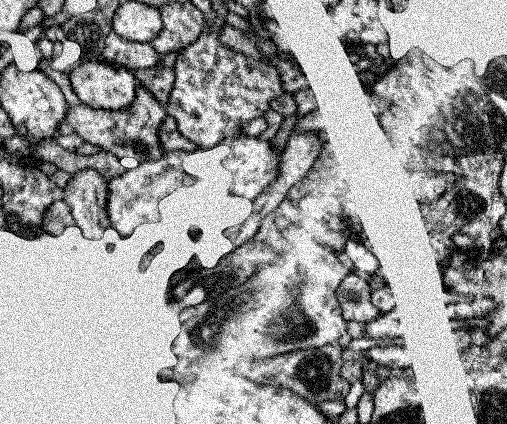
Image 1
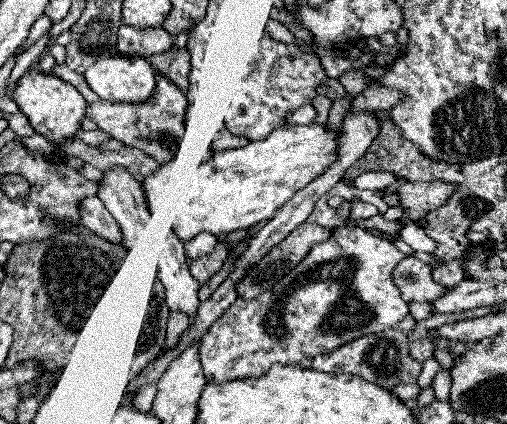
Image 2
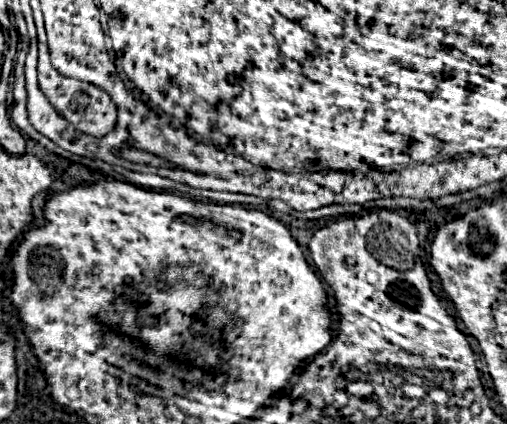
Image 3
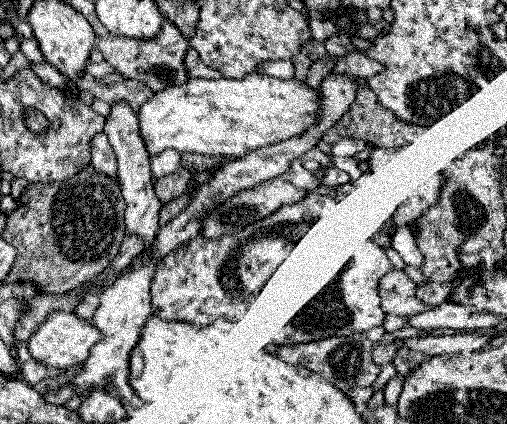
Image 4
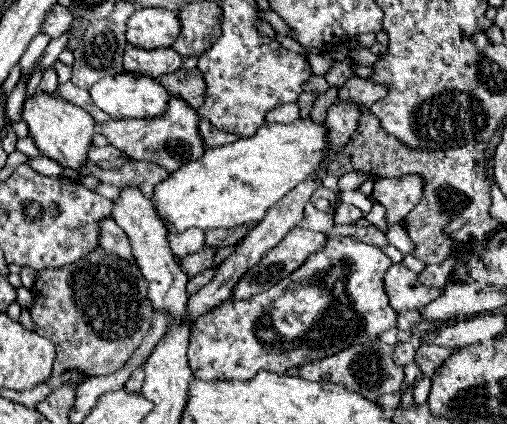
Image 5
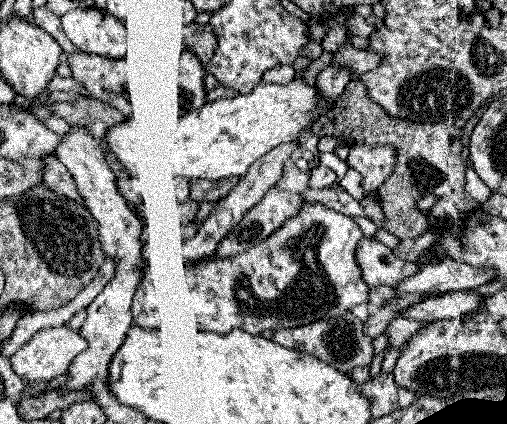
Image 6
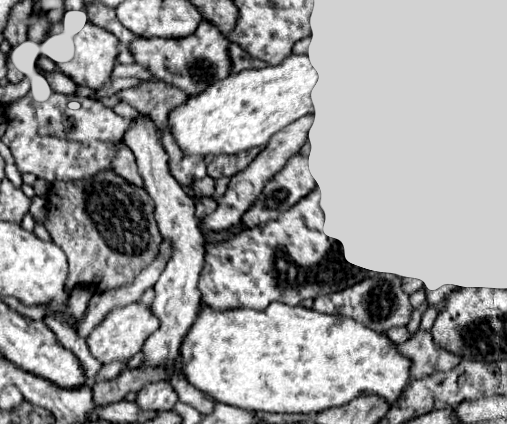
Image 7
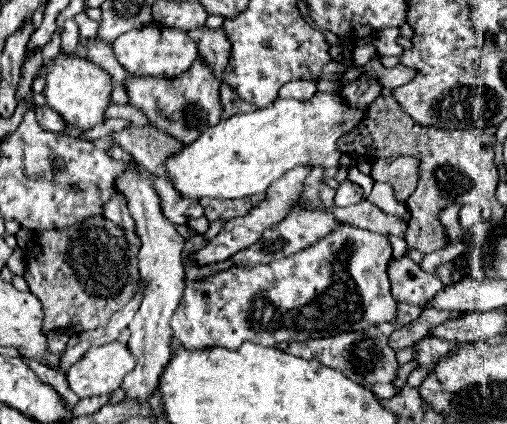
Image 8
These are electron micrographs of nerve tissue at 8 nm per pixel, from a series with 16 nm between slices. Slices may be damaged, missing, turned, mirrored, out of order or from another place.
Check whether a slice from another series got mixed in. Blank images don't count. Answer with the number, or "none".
3

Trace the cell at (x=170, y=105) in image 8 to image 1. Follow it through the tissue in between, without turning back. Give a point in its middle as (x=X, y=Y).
(x=132, y=135)

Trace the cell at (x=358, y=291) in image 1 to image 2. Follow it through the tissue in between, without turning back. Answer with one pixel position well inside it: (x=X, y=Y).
(x=414, y=277)

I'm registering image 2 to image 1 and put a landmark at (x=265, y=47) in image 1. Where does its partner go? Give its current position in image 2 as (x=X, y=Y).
(x=304, y=36)

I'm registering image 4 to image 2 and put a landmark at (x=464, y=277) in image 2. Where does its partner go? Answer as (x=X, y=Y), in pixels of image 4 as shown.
(x=444, y=300)

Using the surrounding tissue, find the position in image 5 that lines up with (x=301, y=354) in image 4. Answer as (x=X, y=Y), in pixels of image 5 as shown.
(x=320, y=370)

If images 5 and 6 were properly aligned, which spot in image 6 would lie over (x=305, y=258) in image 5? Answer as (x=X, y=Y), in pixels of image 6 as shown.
(x=280, y=220)

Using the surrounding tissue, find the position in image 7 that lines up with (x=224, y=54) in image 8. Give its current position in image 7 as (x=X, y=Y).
(x=230, y=18)

